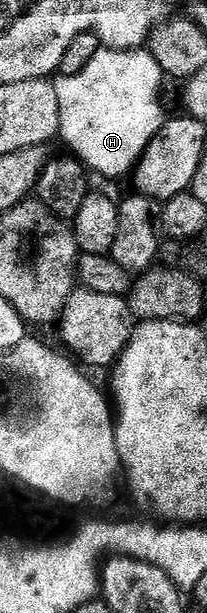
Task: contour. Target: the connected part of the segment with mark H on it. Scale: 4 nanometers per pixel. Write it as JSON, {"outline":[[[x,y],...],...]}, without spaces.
{"outline":[[[104,46],[96,54],[96,58],[92,58],[92,62],[88,62],[88,66],[80,70],[80,74],[59,75],[53,81],[56,99],[60,101],[60,140],[70,147],[67,149],[77,156],[91,173],[129,177],[138,167],[138,161],[142,159],[164,123],[162,81],[162,70],[150,51],[118,52]]]}

